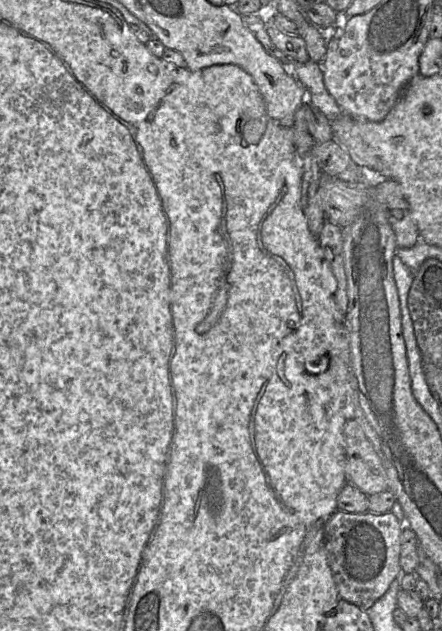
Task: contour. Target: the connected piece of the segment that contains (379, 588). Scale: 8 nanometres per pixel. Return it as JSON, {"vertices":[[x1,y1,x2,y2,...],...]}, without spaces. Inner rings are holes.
{"vertices":[[337,510,324,526,323,548,340,599,367,611,401,574,400,538,405,524,392,512,348,513]]}

